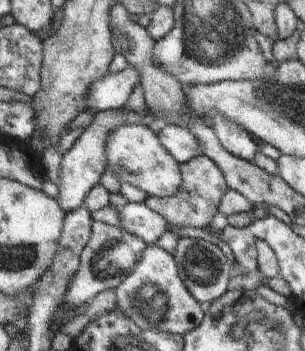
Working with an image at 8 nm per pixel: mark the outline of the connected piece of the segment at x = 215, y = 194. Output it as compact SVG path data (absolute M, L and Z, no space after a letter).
M201 154L189 162L179 163L179 170L181 170L181 188L177 190L177 194L164 198L147 197L143 204L153 212L157 212L161 218L165 218L169 226L206 229L218 214L221 198L229 190L225 178L217 168L217 164Z

